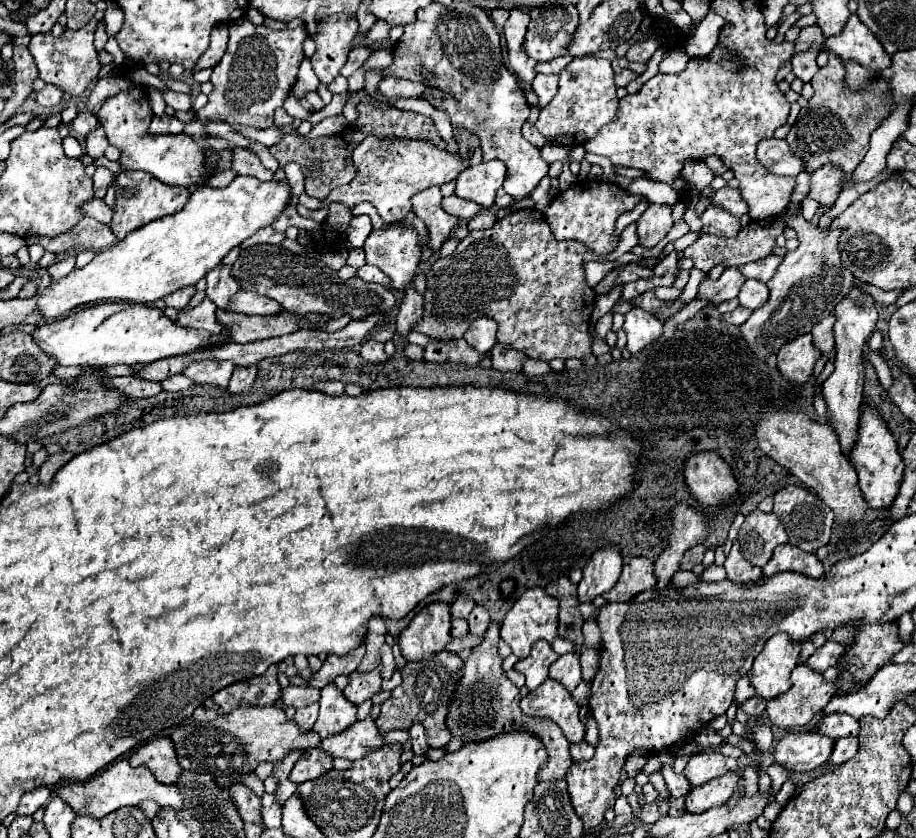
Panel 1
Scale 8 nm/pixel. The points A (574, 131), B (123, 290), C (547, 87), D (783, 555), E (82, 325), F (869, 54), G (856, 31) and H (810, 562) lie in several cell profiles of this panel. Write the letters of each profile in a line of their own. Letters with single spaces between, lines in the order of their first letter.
A
B
C
D H
E
F G

